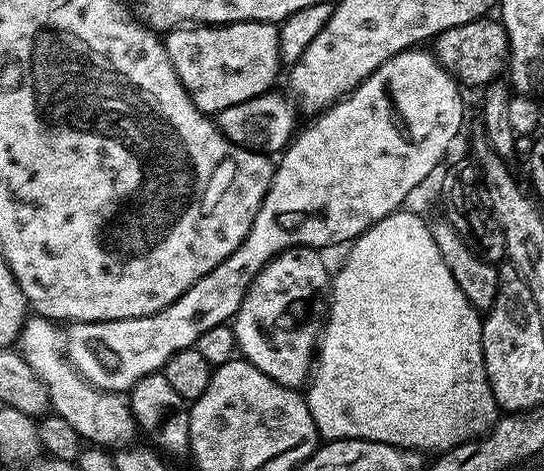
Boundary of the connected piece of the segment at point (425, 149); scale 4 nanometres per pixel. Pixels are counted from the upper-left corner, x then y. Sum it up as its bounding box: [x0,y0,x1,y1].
[65,49,464,393]

